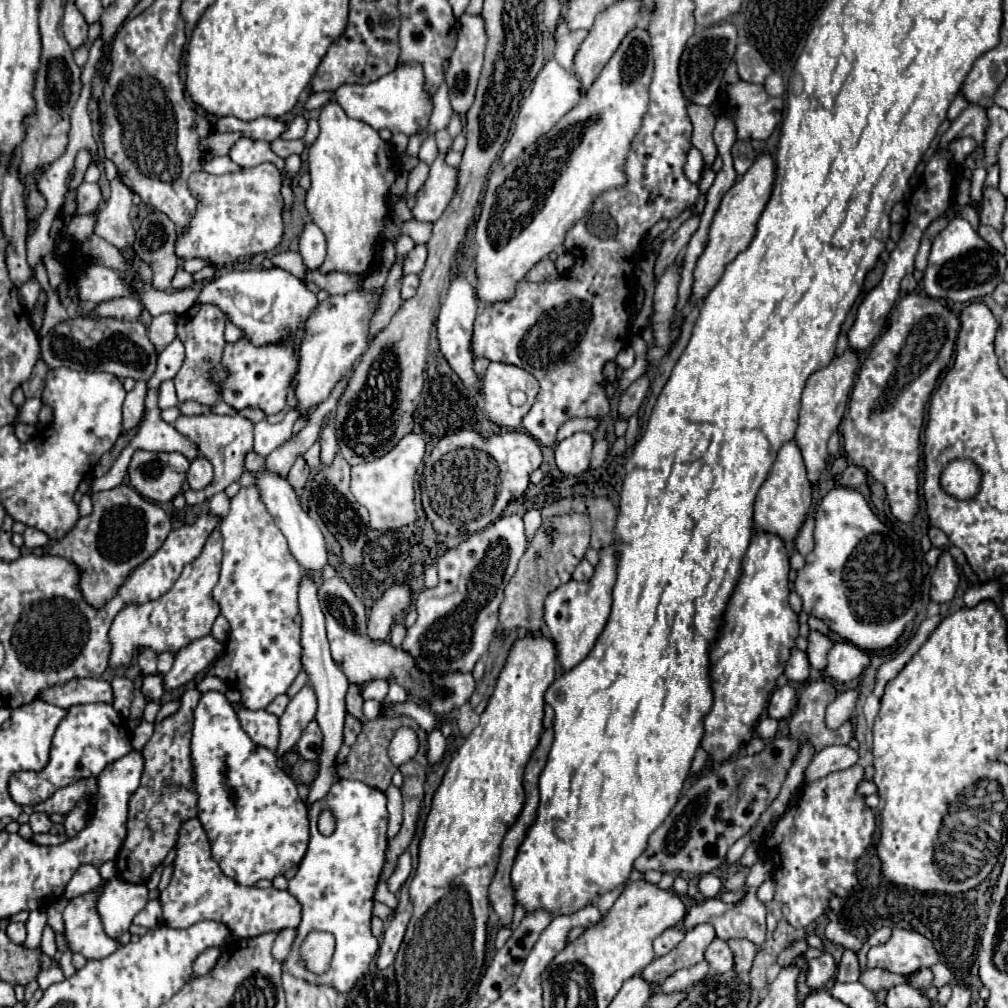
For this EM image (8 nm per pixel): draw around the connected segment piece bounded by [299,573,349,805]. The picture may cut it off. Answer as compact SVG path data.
M305 573L301 583L299 583L299 609L301 609L301 617L303 617L303 623L301 623L301 645L303 645L303 669L307 671L309 675L309 685L313 687L315 695L317 695L317 715L315 715L315 721L319 723L321 727L321 733L323 733L323 745L321 745L321 755L319 755L319 775L317 779L311 783L311 793L309 793L309 801L307 805L323 799L337 773L335 773L335 763L337 763L337 755L341 751L341 745L343 745L343 721L345 721L345 693L347 693L347 687L349 687L349 681L345 677L345 673L337 667L337 663L333 661L331 657L331 651L329 651L329 643L327 643L327 635L325 635L325 619L323 619L323 611L319 607L319 599L317 599L317 583L315 579Z

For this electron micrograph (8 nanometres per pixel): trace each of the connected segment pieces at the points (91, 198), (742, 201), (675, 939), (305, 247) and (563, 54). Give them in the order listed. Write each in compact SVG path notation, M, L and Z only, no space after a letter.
M81 183L77 189L77 215L91 215L99 209L99 203L103 201L101 189L97 183Z
M763 155L759 157L751 169L725 193L719 211L715 213L715 223L711 223L709 231L709 243L705 251L701 253L695 271L693 271L693 289L691 289L691 303L703 301L709 291L719 283L723 277L725 267L749 247L751 239L757 231L759 215L763 213L763 207L767 205L767 199L771 195L771 183L775 183L775 167L771 167L771 157Z
M671 927L667 931L663 931L655 941L653 941L653 949L655 949L655 955L665 955L667 951L671 951L675 945L679 945L683 941L685 933L677 927Z
M307 223L299 239L299 255L307 271L317 271L325 259L325 235L315 223Z
M561 19L557 23L557 31L555 31L555 53L553 59L563 67L563 69L571 69L575 51L579 49L579 43L583 43L583 39L587 37L585 29L577 29L577 31L565 31L567 21Z

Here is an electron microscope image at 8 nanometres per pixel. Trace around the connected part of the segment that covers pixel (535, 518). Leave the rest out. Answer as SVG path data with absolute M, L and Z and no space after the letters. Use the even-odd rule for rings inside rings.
M533 503L525 515L523 515L523 521L525 521L525 527L527 527L527 541L531 541L531 535L537 531L539 523L541 523L541 511L539 511L539 505Z

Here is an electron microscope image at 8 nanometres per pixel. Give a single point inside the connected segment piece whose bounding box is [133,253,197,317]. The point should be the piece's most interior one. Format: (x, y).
(156, 302)

